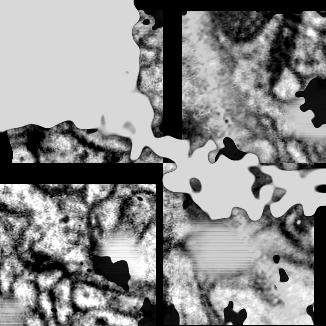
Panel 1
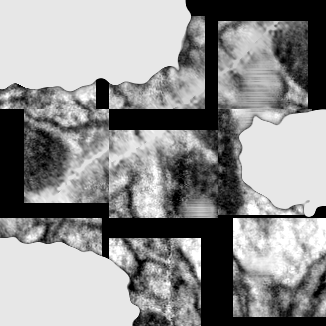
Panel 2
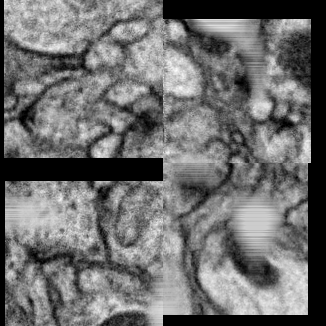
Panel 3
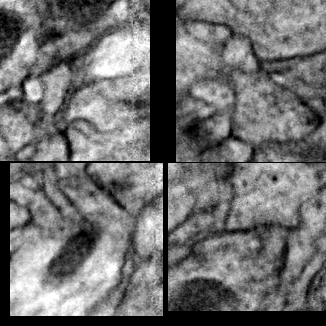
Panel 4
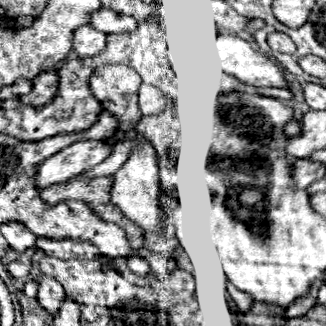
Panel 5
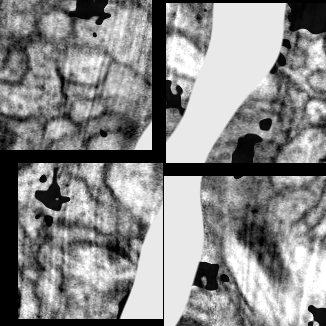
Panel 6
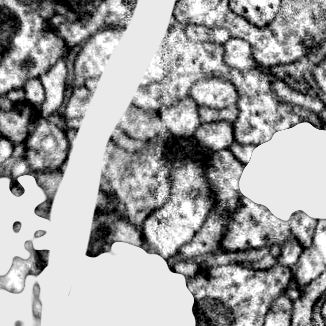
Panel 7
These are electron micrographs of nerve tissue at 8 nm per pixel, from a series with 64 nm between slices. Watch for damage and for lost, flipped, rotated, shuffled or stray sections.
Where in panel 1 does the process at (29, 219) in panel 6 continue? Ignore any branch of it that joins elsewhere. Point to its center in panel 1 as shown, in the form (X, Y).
(63, 295)

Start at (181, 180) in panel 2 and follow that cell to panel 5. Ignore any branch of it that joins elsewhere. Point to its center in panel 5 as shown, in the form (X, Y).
(269, 244)

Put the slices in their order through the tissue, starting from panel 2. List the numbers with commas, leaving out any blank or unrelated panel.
2, 5, 6, 7, 4, 3, 1

